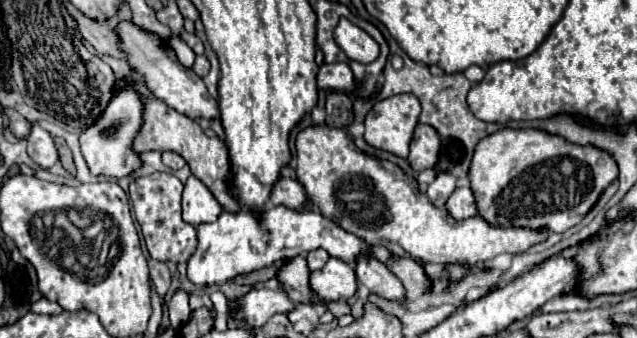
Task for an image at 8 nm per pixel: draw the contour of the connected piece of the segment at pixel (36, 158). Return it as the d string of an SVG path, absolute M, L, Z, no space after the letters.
M34 126L30 136L28 136L28 156L32 158L32 162L36 166L40 166L44 170L58 162L58 152L56 152L56 146L54 146L54 140L40 126Z

